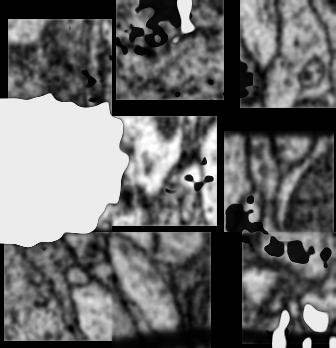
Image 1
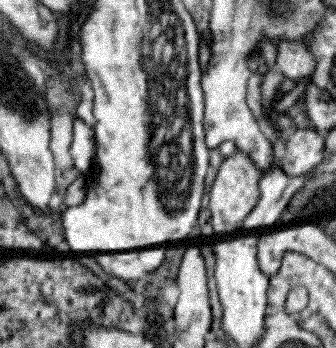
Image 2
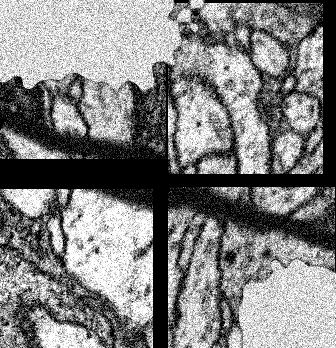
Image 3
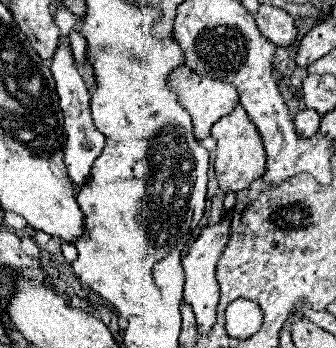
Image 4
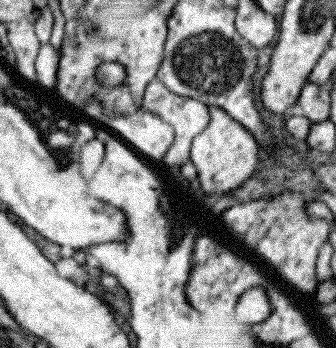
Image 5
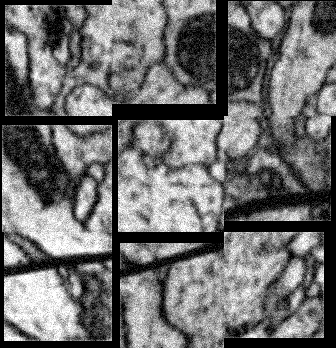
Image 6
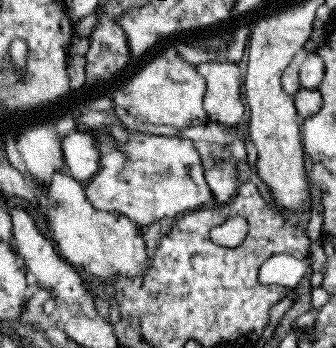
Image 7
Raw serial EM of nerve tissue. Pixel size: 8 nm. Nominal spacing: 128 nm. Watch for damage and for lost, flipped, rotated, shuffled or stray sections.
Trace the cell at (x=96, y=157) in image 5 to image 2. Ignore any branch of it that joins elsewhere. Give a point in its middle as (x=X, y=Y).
(x=82, y=151)

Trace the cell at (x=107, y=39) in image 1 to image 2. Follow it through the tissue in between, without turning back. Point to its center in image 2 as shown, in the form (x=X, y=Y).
(x=241, y=285)

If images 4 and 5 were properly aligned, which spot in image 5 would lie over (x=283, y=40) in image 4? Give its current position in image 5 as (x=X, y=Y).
(x=271, y=53)

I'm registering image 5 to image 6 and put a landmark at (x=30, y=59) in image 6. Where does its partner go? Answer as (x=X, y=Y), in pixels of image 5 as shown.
(x=14, y=52)

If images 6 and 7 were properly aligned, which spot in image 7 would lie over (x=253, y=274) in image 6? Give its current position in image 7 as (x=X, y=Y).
(x=263, y=291)

